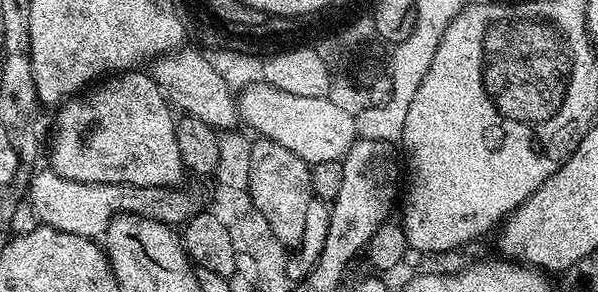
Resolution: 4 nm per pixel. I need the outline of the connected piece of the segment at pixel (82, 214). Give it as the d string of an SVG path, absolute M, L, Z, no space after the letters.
M45 171L30 185L29 208L43 225L56 231L72 235L102 239L106 236L106 226L124 213L135 213L144 219L159 221L171 227L185 226L186 222L199 212L198 197L183 187L172 185L93 185L64 179L59 173Z

